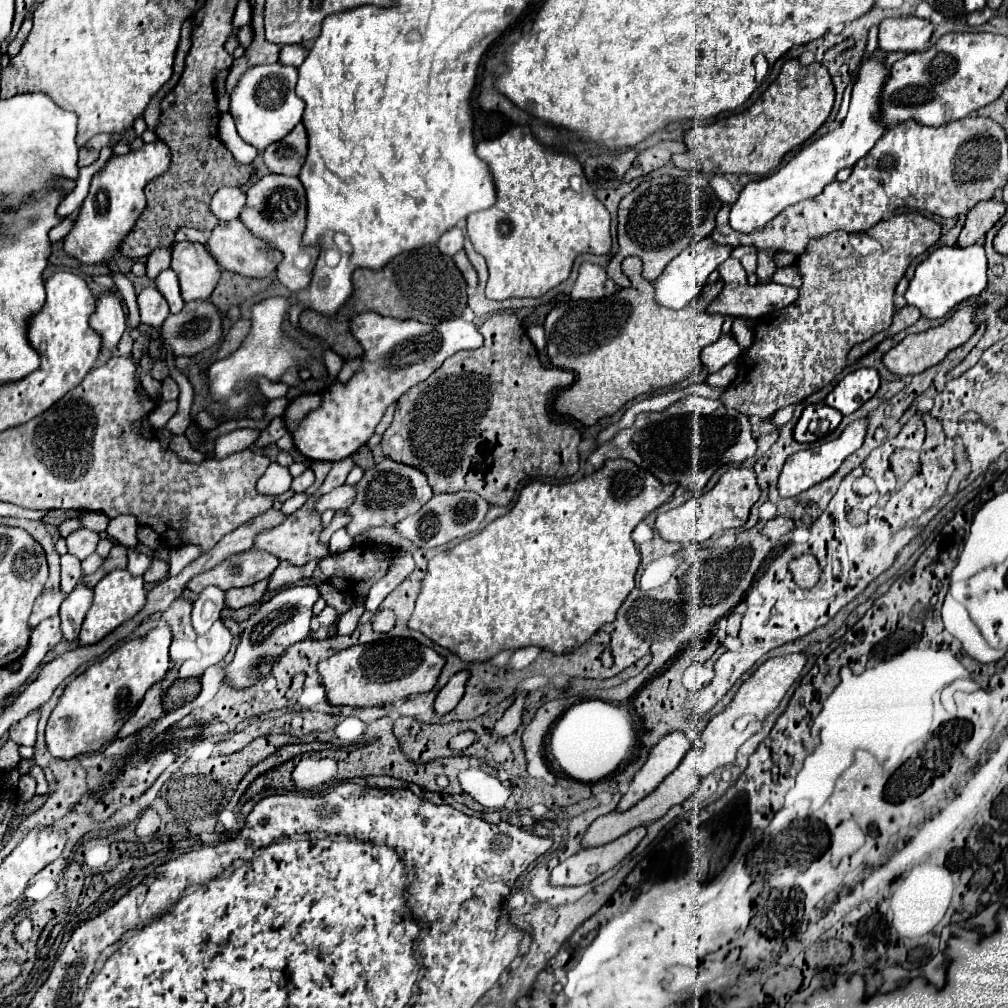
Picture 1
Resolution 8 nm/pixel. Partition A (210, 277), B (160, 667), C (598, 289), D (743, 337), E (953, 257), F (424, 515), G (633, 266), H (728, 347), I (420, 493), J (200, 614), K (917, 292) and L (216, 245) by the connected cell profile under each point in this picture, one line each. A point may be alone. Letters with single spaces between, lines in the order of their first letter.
A
B
C
D
E K
F
G
H
I
J
L

